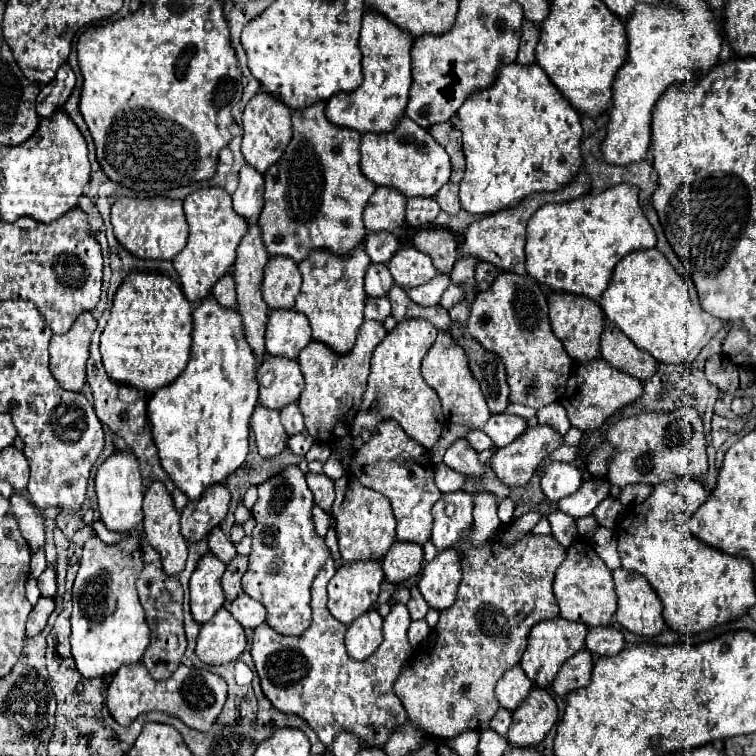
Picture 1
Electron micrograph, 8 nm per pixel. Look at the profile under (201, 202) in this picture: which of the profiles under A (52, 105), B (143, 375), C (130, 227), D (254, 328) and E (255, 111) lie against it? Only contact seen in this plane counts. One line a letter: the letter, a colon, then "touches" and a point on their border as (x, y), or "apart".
A: apart
B: touches (183, 292)
C: touches (188, 229)
D: touches (237, 247)
E: apart

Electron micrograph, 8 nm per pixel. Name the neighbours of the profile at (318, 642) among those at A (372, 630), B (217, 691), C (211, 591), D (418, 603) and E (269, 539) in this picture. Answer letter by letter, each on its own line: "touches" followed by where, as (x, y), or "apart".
A: touches (371, 654)
B: apart
C: apart
D: touches (408, 613)
E: touches (310, 608)

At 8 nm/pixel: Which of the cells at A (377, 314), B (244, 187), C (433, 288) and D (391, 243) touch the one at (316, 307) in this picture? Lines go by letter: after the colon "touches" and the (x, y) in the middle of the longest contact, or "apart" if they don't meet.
A: touches (364, 308)
B: apart
C: apart
D: touches (366, 253)

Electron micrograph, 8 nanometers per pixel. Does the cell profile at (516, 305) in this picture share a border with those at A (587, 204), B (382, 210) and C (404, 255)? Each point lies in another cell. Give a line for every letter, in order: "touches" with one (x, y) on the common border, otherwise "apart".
A: touches (534, 279)
B: apart
C: apart

